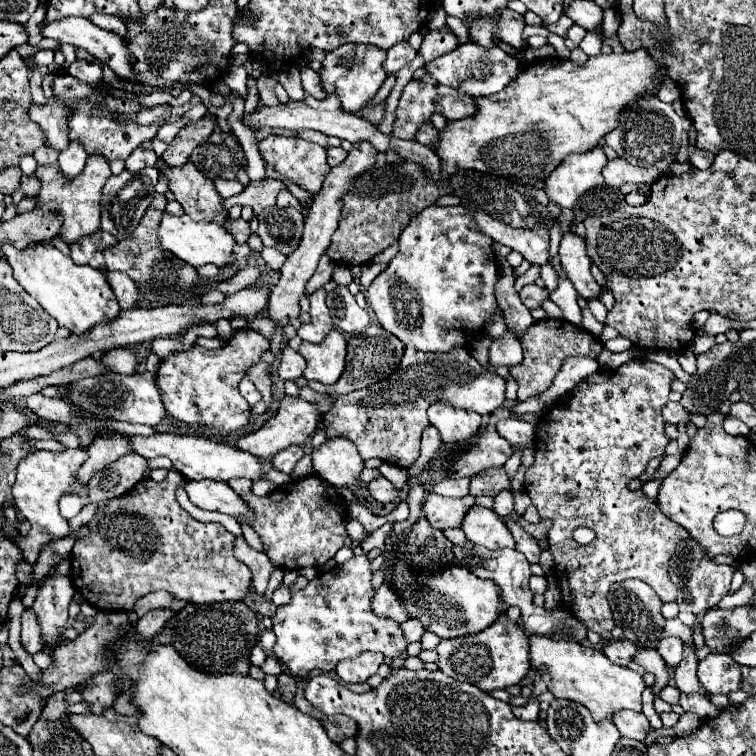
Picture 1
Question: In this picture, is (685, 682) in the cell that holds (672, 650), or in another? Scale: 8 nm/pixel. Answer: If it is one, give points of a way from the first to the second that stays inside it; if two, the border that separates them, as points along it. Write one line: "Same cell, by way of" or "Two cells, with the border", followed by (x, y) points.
Two cells, with the border (671, 671), (673, 669), (676, 669), (678, 667), (678, 664), (680, 664), (680, 662), (682, 661), (683, 642)

